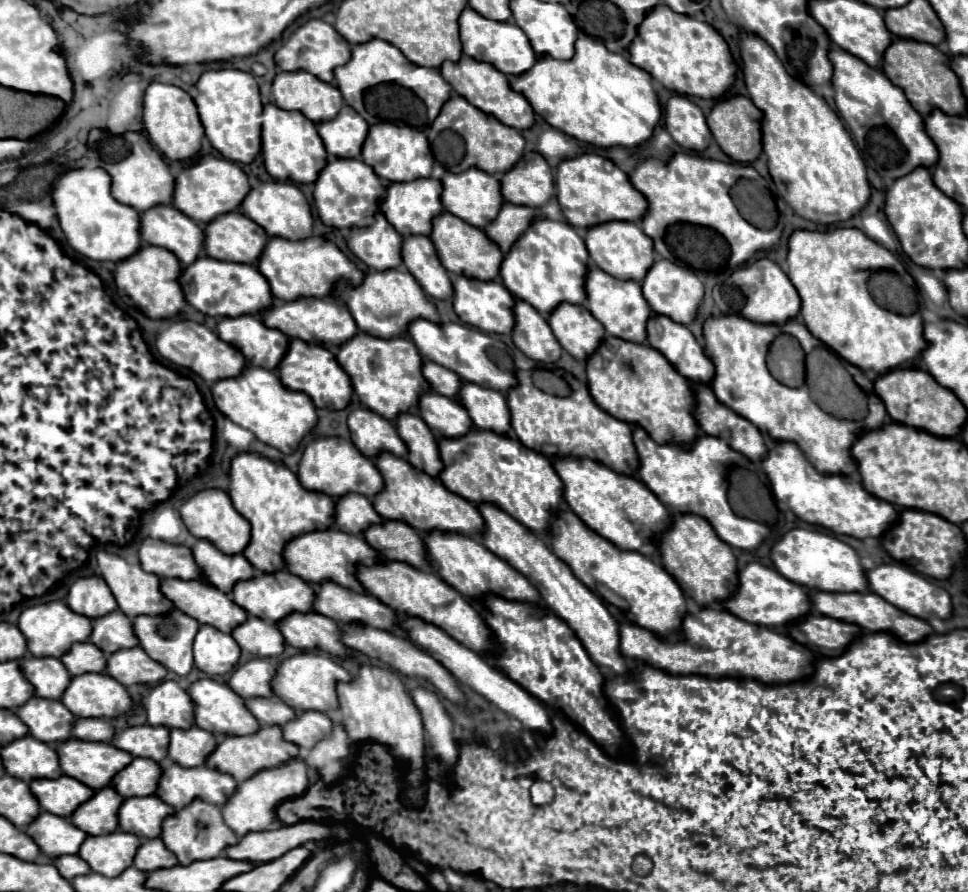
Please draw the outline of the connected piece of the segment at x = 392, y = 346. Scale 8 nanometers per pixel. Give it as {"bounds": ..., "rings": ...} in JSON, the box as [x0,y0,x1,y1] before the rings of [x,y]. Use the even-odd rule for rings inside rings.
{"bounds":[336,333,430,421],"rings":[[[356,333],[352,339],[340,345],[336,361],[348,373],[360,403],[388,421],[394,421],[398,411],[414,411],[418,405],[418,395],[430,389],[422,379],[422,357],[418,355],[414,343],[410,343],[408,335],[382,339],[370,333]]]}

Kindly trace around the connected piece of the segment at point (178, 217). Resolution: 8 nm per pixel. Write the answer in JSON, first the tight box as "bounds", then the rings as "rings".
{"bounds":[140,205,204,265],"rings":[[[154,205],[140,213],[140,235],[144,243],[172,251],[182,265],[198,259],[204,241],[202,227],[172,205]]]}

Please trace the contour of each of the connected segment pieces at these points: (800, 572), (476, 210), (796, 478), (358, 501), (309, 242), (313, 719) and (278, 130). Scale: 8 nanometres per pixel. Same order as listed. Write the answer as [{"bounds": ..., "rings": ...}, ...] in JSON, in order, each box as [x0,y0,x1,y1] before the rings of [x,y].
[{"bounds":[770,527,866,591],"rings":[[[796,527],[788,533],[784,533],[770,549],[770,559],[780,575],[790,579],[792,583],[804,585],[808,589],[818,591],[866,591],[866,575],[860,565],[860,559],[856,551],[842,543],[840,539],[814,531],[814,529],[802,529]]]},{"bounds":[442,167,504,227],"rings":[[[470,167],[462,173],[446,173],[442,179],[442,207],[460,217],[462,221],[474,225],[474,227],[486,227],[486,223],[490,223],[490,219],[494,219],[494,215],[498,215],[498,207],[502,207],[504,199],[500,195],[500,181],[484,171],[478,171],[476,167]]]},{"bounds":[760,441,898,537],"rings":[[[792,441],[782,443],[770,443],[768,453],[760,461],[762,469],[766,471],[772,493],[778,501],[784,501],[802,521],[810,525],[820,525],[826,529],[832,529],[838,535],[850,535],[850,537],[880,537],[894,519],[898,519],[898,511],[870,495],[856,479],[850,475],[824,475],[814,469],[814,465],[806,459],[806,455],[800,451],[800,447]]]},{"bounds":[334,493,382,535],"rings":[[[346,493],[336,499],[334,505],[334,529],[352,535],[362,535],[362,531],[374,523],[382,523],[382,517],[370,507],[370,499],[360,493]]]},{"bounds":[258,235,364,301],"rings":[[[316,235],[296,241],[284,237],[270,237],[258,259],[258,271],[270,283],[272,295],[282,301],[298,299],[298,295],[322,299],[330,295],[330,283],[334,283],[334,279],[350,279],[350,283],[358,283],[358,279],[362,279],[364,275],[332,241]]]},{"bounds":[282,711,330,749],"rings":[[[296,711],[296,717],[282,725],[284,739],[300,749],[310,749],[322,731],[330,731],[330,719],[320,711]]]},{"bounds":[262,103,326,183],"rings":[[[274,103],[262,109],[262,157],[266,171],[278,181],[314,183],[318,171],[326,165],[326,149],[316,131],[316,125],[300,111],[284,111]]]}]

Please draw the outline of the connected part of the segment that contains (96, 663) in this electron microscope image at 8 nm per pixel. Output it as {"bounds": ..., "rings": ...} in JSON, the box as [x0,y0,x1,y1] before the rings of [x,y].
{"bounds":[60,643,106,675],"rings":[[[74,643],[68,653],[60,659],[70,675],[82,675],[82,673],[102,673],[106,667],[106,655],[94,647],[94,643]]]}

